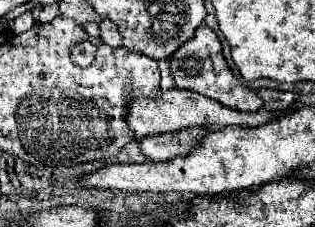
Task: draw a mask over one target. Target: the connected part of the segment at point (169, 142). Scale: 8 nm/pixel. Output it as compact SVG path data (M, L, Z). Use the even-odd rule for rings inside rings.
M193 127L193 131L173 131L173 135L149 135L139 141L141 153L151 161L167 161L173 157L185 157L193 151L193 143L199 143L209 131L205 127Z

